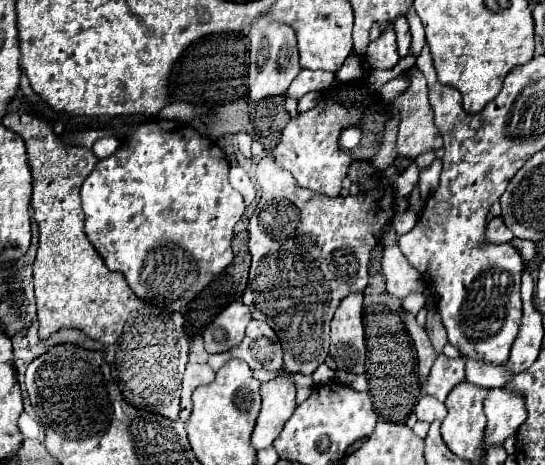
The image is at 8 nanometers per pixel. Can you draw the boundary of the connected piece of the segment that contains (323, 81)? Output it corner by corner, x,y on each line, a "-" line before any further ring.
300,71
298,77
292,81
292,85
288,87
286,92
287,97
294,97
294,99
302,99
306,93
310,91
324,91
332,85
334,75
328,71

